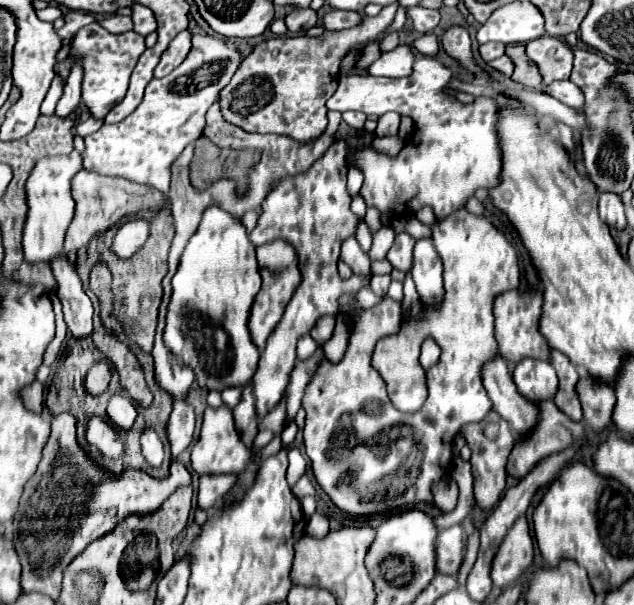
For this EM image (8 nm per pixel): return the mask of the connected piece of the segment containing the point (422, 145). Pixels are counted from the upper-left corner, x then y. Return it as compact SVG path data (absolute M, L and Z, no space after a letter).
M424 56L414 62L414 72L410 78L340 78L338 90L328 100L328 110L358 110L367 116L382 116L386 112L398 112L402 116L410 116L416 124L414 138L406 148L400 150L398 156L386 156L384 152L376 152L371 147L358 146L349 155L350 164L362 168L364 184L362 184L362 198L368 206L378 208L380 212L388 214L406 214L416 212L424 204L434 208L438 220L448 216L450 212L464 206L464 202L474 194L476 188L492 188L498 182L500 174L500 148L496 142L496 100L494 98L476 98L472 104L460 104L450 94L446 94L446 84L453 75L451 70L444 70L444 64L438 58Z

